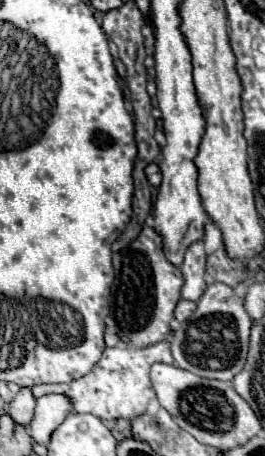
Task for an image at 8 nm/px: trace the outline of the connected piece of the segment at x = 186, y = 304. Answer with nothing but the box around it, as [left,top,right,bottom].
[175,300,197,320]

